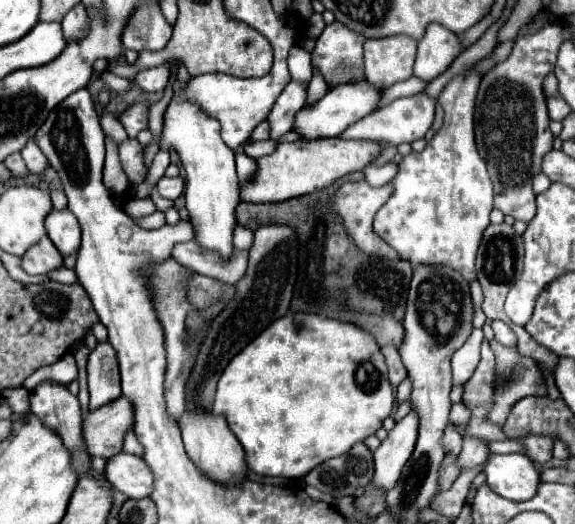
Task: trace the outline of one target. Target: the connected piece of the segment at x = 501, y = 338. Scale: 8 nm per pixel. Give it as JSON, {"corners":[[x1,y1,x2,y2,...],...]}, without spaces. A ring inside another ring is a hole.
{"corners":[[492,321,491,327,494,333,496,333,496,341,498,341,500,345,516,347,516,335,514,335,514,331,512,331,506,323,502,323,502,321]]}

